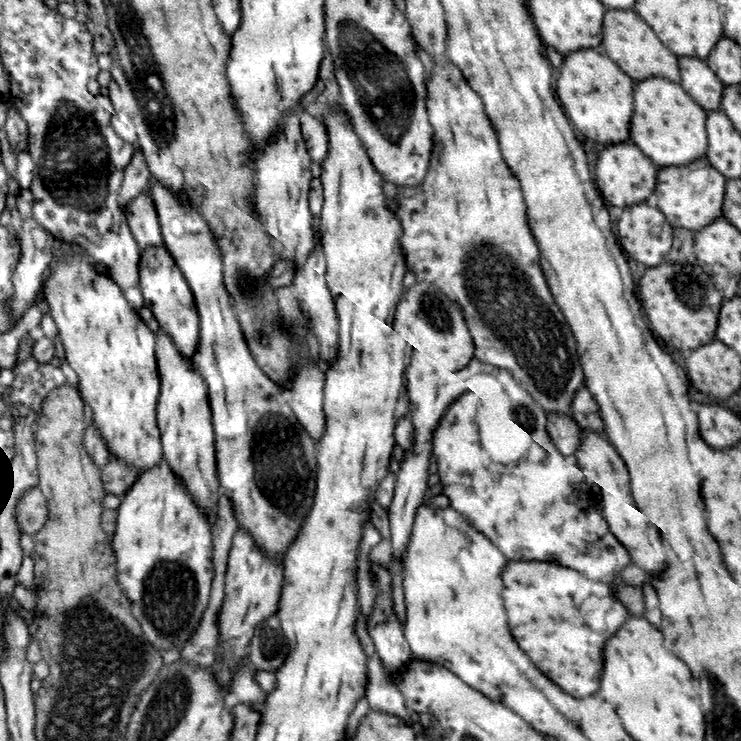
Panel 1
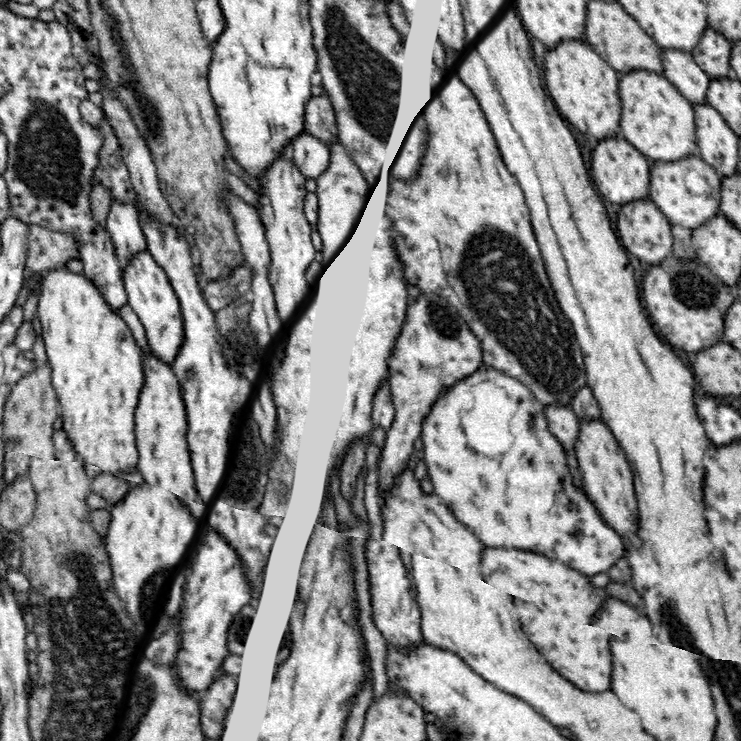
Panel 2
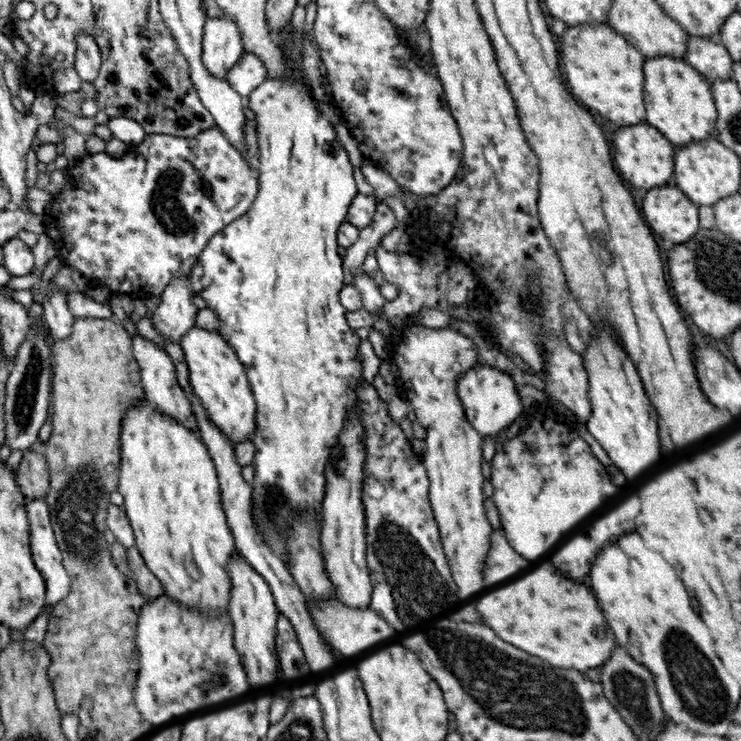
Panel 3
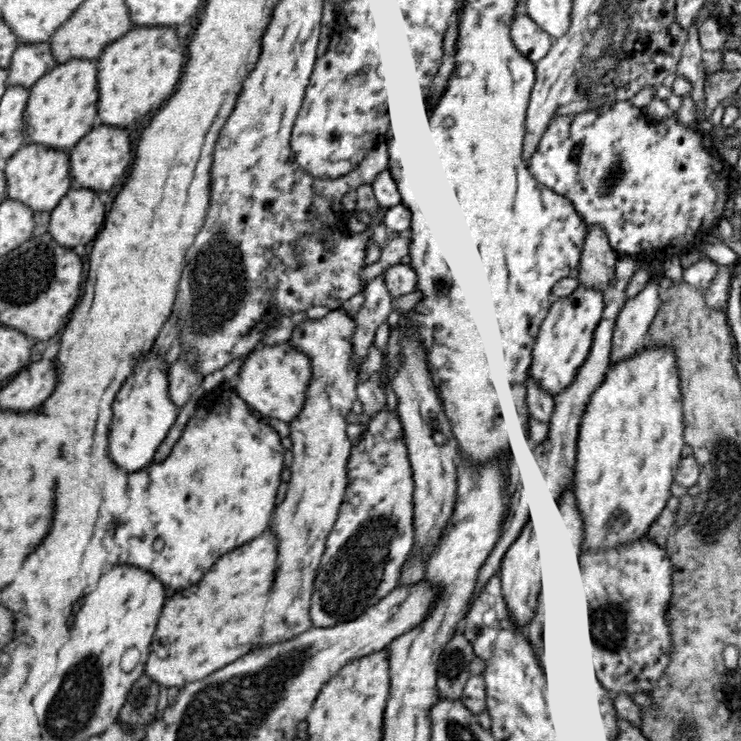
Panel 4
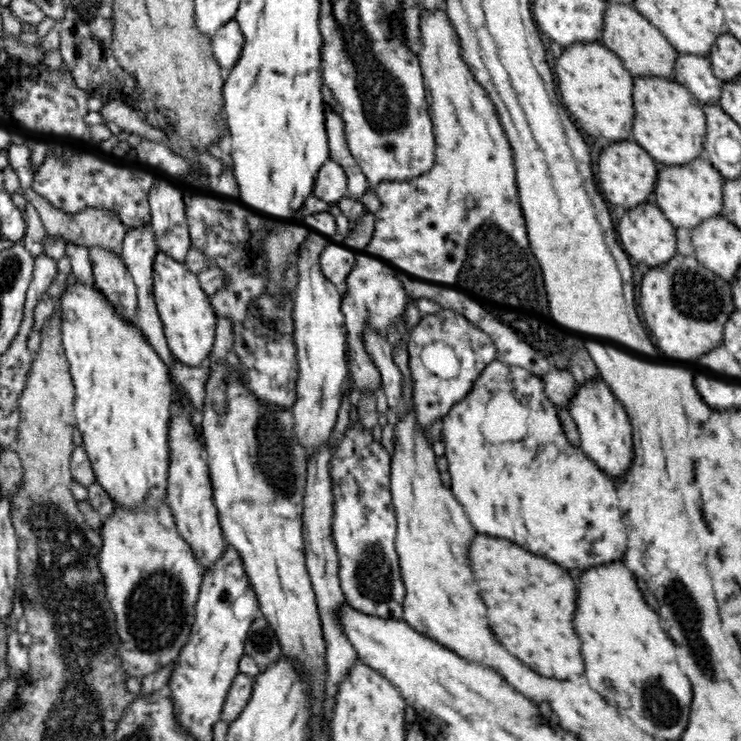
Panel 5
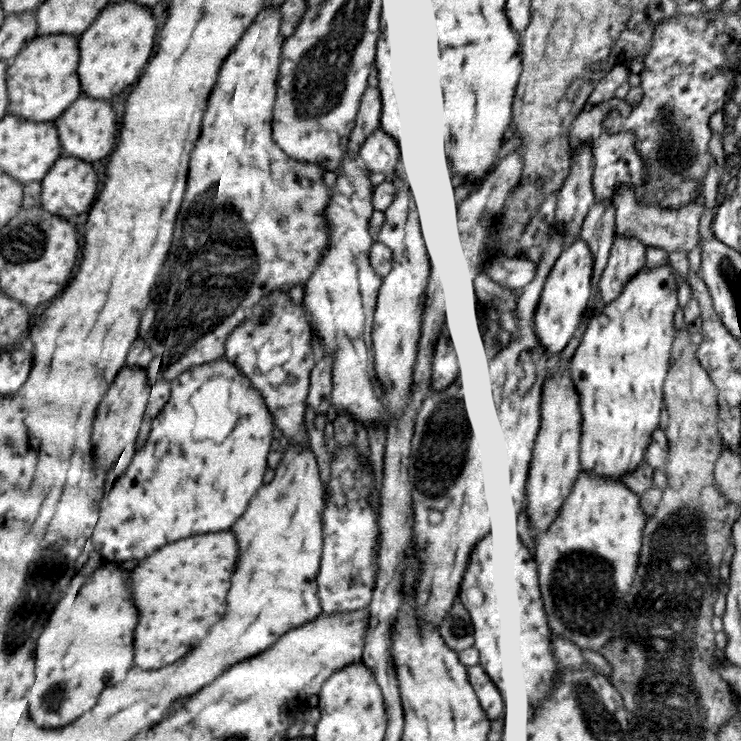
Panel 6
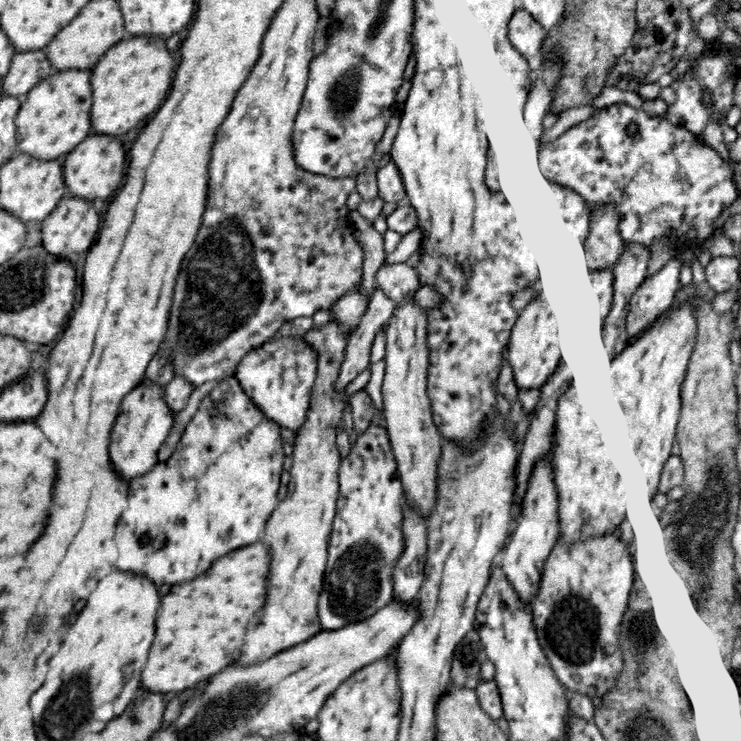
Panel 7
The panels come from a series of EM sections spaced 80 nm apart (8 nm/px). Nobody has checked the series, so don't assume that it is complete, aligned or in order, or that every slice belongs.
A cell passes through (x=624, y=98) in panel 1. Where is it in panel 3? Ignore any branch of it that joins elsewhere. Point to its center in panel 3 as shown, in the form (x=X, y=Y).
(x=602, y=71)

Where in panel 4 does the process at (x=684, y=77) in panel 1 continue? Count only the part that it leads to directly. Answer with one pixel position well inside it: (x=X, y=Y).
(x=30, y=63)

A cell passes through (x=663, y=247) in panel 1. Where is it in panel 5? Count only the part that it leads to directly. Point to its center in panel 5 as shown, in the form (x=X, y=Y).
(x=645, y=234)

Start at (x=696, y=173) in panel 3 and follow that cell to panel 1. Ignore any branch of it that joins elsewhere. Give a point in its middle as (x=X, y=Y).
(x=691, y=196)

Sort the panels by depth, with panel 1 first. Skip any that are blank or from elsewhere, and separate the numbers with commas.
1, 2, 6, 5, 7, 4, 3

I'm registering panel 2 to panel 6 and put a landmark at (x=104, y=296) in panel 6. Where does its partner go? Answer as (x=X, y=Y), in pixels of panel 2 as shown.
(x=617, y=336)

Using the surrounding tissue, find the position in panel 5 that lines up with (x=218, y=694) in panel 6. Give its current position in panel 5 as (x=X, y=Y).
(x=502, y=706)

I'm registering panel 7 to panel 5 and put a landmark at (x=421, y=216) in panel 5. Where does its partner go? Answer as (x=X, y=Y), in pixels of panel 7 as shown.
(x=303, y=211)

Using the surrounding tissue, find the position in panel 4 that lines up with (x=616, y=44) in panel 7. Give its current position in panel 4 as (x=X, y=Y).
(x=618, y=46)

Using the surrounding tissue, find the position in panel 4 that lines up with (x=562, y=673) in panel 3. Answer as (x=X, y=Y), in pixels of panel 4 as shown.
(x=199, y=685)

